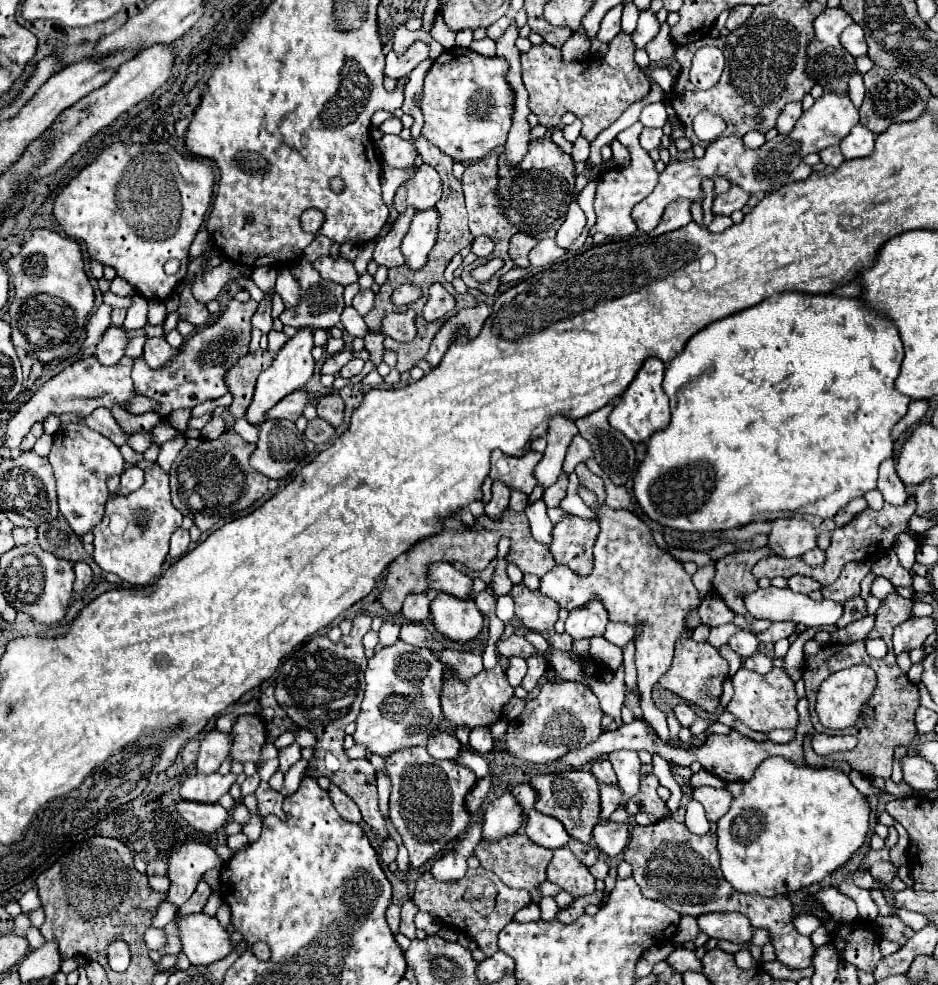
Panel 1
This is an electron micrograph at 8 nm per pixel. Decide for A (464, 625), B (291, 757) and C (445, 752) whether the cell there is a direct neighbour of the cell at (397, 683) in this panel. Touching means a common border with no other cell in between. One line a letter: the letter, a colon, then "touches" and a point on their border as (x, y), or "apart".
A: apart
B: apart
C: touches (430, 736)

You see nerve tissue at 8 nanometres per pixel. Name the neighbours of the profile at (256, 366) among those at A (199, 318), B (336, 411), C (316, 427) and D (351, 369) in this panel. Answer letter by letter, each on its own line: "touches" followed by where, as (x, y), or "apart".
A: apart
B: apart
C: apart
D: apart

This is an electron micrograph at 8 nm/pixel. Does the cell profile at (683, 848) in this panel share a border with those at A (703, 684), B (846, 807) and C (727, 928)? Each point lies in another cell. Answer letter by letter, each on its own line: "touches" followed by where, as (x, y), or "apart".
A: apart
B: touches (730, 883)
C: touches (731, 912)

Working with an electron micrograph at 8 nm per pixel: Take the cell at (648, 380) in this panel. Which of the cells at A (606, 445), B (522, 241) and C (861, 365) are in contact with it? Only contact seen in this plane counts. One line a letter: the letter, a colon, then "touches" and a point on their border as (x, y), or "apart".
A: touches (616, 428)
B: apart
C: touches (661, 429)

